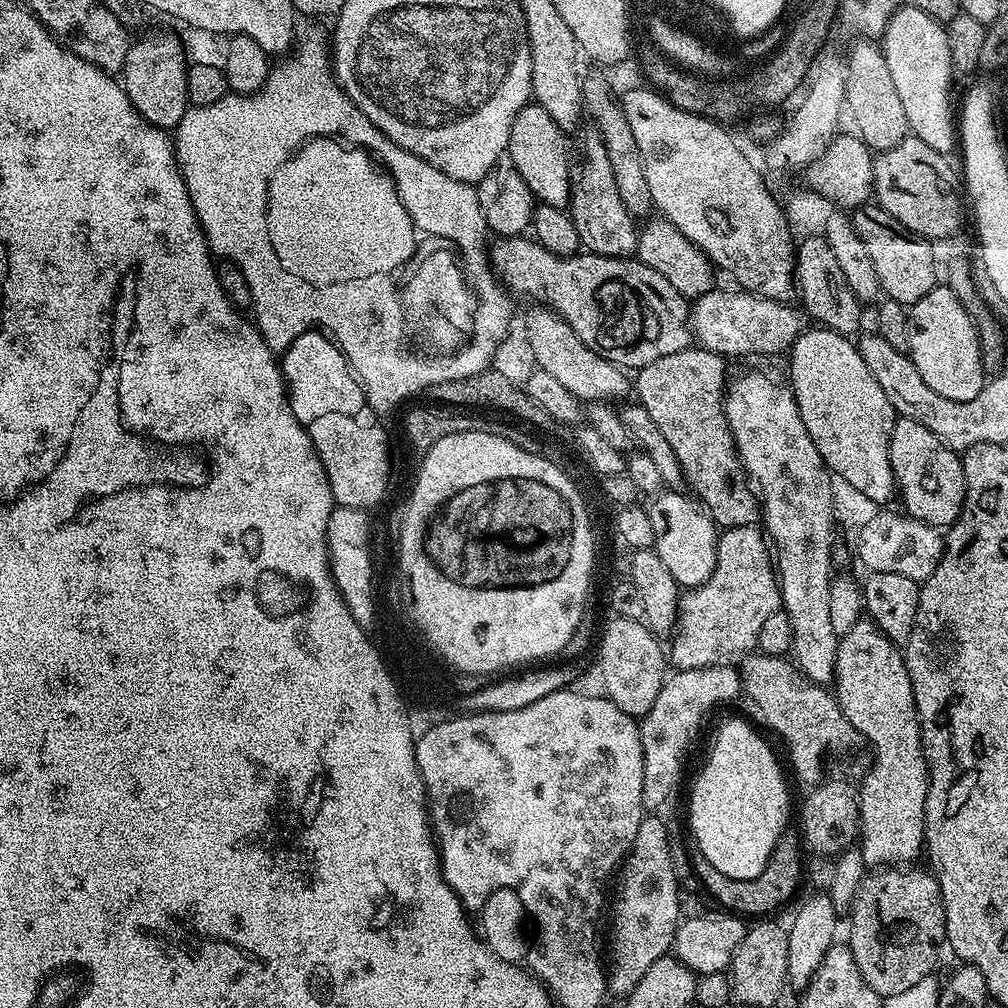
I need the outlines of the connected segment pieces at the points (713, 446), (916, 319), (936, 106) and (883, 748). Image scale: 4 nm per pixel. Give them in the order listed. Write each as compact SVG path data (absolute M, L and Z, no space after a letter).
M689 346L678 350L678 354L666 354L666 358L658 358L658 362L650 362L650 366L639 369L634 376L634 396L638 403L654 418L654 426L662 430L666 442L674 450L674 458L678 458L678 466L682 466L685 485L693 488L695 499L706 509L717 529L737 528L738 526L759 525L762 520L762 509L753 485L736 453L736 443L730 434L730 426L724 417L724 394L726 379L724 371L729 361L725 357L708 352L699 346Z
M937 286L926 294L926 298L918 298L908 309L908 347L914 366L918 366L918 374L930 385L930 390L942 394L942 398L954 398L958 402L966 403L975 398L985 386L984 356L980 342L980 333L976 330L976 322L971 312L964 308L964 303L954 294L951 286Z
M901 6L888 20L882 37L882 47L886 66L890 66L890 78L894 78L894 87L898 89L898 99L906 110L911 135L926 142L926 146L930 146L934 150L945 154L951 153L951 148L955 149L958 144L958 124L954 119L954 106L952 110L954 69L945 25L939 20L930 18L930 14L926 14L922 10L911 6Z
M862 618L849 630L845 636L840 637L838 646L838 658L836 659L836 674L834 677L834 695L840 704L840 709L846 714L850 721L860 733L864 735L867 747L870 749L870 760L872 756L872 769L864 776L864 785L859 785L858 795L860 797L860 834L858 847L864 854L864 863L868 866L908 866L913 863L916 855L921 855L924 848L924 807L926 806L926 794L928 793L928 759L924 757L924 747L920 737L920 719L916 713L914 702L914 690L910 686L910 674L906 670L903 651L878 626L873 620Z

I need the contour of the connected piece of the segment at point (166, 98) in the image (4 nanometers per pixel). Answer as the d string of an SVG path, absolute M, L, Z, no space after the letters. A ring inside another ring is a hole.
M152 32L141 40L133 39L122 69L122 87L134 110L155 128L175 130L182 114L190 107L186 94L186 78L190 63L185 56L181 37L168 32Z

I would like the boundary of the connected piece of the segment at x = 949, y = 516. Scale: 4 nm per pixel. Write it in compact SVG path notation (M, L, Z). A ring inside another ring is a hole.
M905 416L899 417L888 443L890 462L896 475L899 499L904 499L903 511L915 520L932 524L941 530L947 529L959 518L964 509L964 461L922 422L914 422Z

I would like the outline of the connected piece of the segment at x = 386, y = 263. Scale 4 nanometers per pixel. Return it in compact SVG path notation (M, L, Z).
M333 137L311 138L307 143L301 145L293 153L293 156L274 172L266 193L265 227L270 234L272 253L278 258L282 270L294 274L298 279L304 280L313 286L337 284L338 282L346 282L354 278L366 278L367 276L388 276L399 264L407 265L413 259L416 255L416 245L418 243L415 234L416 227L412 225L410 214L406 214L406 206L402 206L402 202L398 198L398 190L394 186L391 176L364 149L344 145Z

